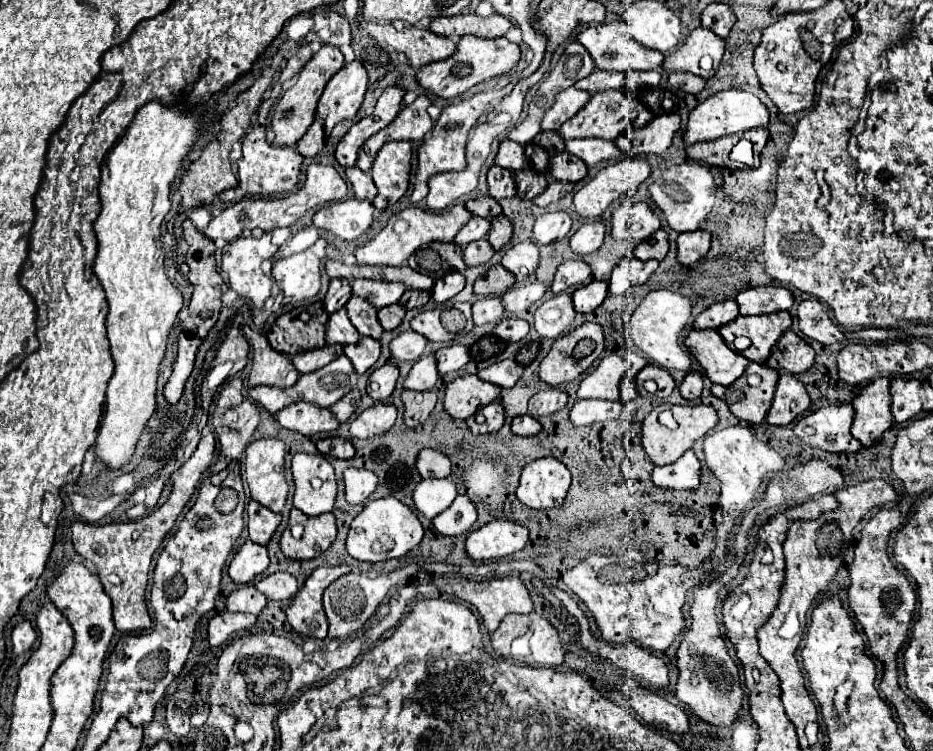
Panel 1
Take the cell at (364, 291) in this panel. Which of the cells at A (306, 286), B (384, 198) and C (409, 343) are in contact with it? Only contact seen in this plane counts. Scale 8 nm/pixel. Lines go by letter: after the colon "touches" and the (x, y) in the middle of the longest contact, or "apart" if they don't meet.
A: apart
B: apart
C: apart

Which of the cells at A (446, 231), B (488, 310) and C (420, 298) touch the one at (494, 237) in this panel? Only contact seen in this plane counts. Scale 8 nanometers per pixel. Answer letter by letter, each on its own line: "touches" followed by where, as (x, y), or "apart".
A: apart
B: apart
C: apart

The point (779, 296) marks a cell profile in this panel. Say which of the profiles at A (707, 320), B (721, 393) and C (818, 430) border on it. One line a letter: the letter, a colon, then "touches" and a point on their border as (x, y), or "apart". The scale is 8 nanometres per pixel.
A: touches (738, 305)
B: apart
C: apart

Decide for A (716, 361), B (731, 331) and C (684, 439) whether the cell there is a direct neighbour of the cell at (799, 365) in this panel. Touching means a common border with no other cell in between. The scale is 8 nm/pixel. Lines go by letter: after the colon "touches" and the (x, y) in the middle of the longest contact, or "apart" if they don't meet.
A: apart
B: touches (777, 343)
C: apart

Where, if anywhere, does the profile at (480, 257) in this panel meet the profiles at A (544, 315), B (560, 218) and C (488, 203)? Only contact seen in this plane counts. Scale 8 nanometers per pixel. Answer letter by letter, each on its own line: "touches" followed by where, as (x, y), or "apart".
A: apart
B: apart
C: apart

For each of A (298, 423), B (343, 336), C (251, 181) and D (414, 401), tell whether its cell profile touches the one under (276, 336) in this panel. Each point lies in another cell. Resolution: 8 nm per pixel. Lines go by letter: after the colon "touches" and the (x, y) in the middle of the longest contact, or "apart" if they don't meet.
A: apart
B: touches (325, 329)
C: apart
D: apart

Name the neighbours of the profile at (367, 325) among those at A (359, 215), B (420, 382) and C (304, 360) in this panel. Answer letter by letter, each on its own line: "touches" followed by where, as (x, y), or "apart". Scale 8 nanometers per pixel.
A: apart
B: apart
C: apart

